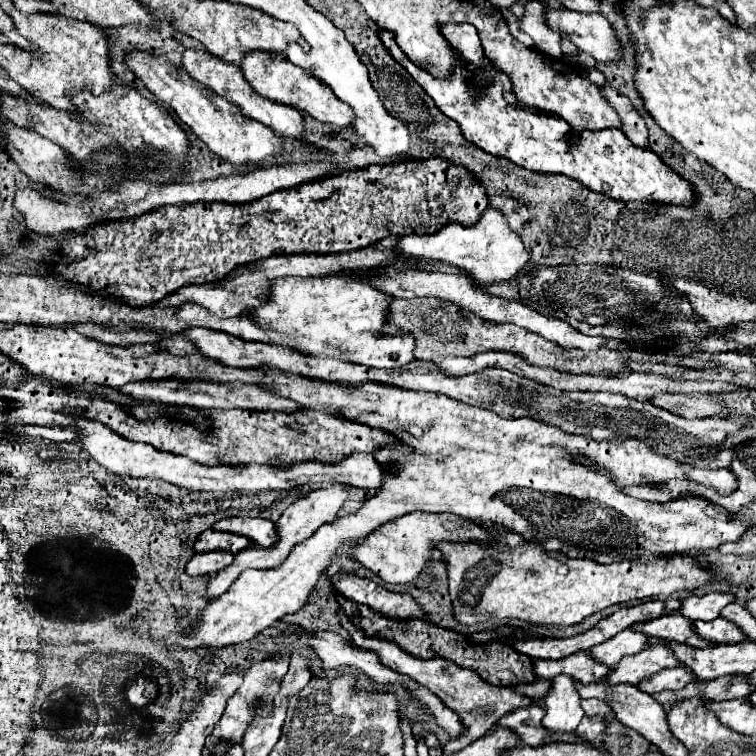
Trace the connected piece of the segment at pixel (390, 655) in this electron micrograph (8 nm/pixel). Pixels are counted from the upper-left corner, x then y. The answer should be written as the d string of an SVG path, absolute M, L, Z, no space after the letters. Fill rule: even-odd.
M339 615L339 619L341 619L343 627L351 633L351 639L353 639L355 645L377 653L381 663L385 663L393 671L401 671L401 673L409 675L411 679L417 679L417 683L423 683L423 687L429 687L435 695L439 695L439 699L447 707L453 707L453 711L457 711L461 715L461 721L469 727L469 735L465 735L465 739L449 741L443 747L443 755L453 755L461 747L467 747L475 739L483 737L489 729L495 727L495 723L497 723L497 719L501 719L501 715L505 715L505 713L509 713L517 707L527 707L529 703L533 703L533 699L527 699L525 695L515 693L511 687L497 687L497 685L491 685L491 683L483 681L471 669L461 669L455 663L451 663L447 659L441 659L441 657L437 657L437 659L413 657L407 651L403 651L401 647L397 647L397 643L391 643L391 641L385 641L385 639L369 639L367 635L363 635L363 631L357 631L357 627L353 627L353 623L349 623L349 619L345 615Z

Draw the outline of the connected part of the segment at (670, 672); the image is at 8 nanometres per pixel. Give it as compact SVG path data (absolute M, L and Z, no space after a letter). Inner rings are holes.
M673 667L673 669L665 669L649 679L643 679L637 687L649 695L653 693L661 693L665 689L681 689L685 687L689 681L693 679L693 673L691 671L685 671L685 667Z

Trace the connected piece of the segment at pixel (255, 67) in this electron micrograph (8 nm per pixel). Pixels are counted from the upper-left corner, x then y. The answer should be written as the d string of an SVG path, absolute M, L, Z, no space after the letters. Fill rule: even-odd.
M253 55L253 57L245 59L245 63L241 63L241 69L243 69L243 75L249 81L249 85L261 97L265 97L273 103L283 103L283 105L301 109L303 113L311 115L313 119L323 121L323 123L333 123L341 129L351 127L355 121L355 113L351 111L351 107L347 107L343 101L339 101L325 83L307 75L307 71L301 71L301 67L293 65L285 57L281 59L275 55Z

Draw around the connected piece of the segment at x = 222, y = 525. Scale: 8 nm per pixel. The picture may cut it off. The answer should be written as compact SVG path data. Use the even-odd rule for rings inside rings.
M227 517L221 519L213 525L215 531L225 531L225 533L235 533L251 539L253 543L261 547L269 547L277 541L275 533L275 523L267 519L249 519L249 517Z

